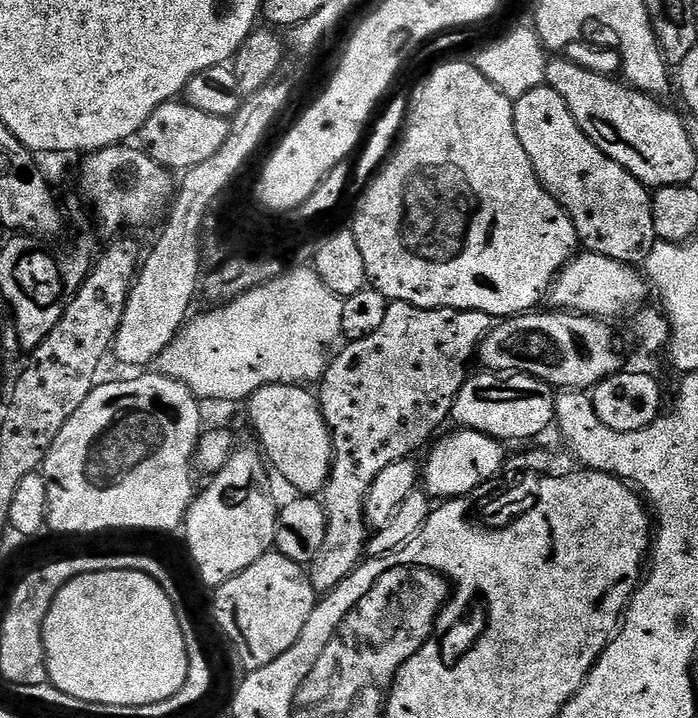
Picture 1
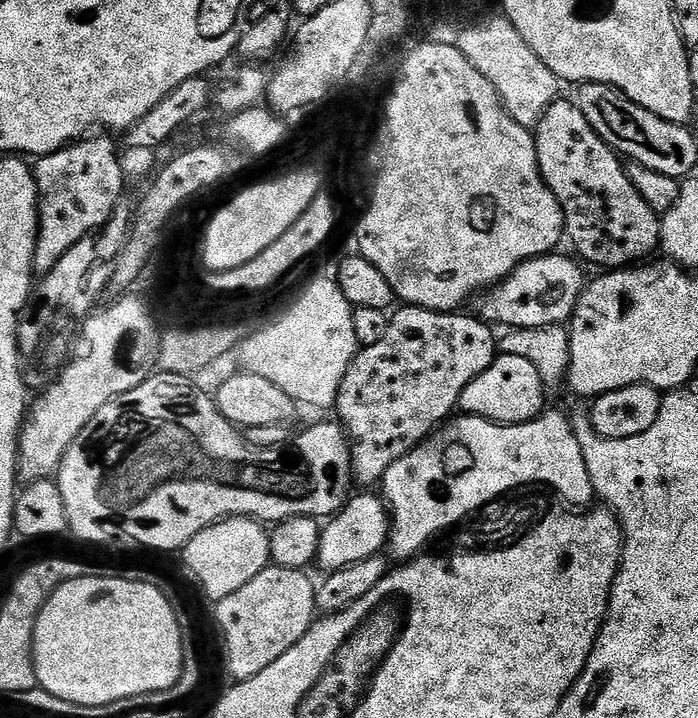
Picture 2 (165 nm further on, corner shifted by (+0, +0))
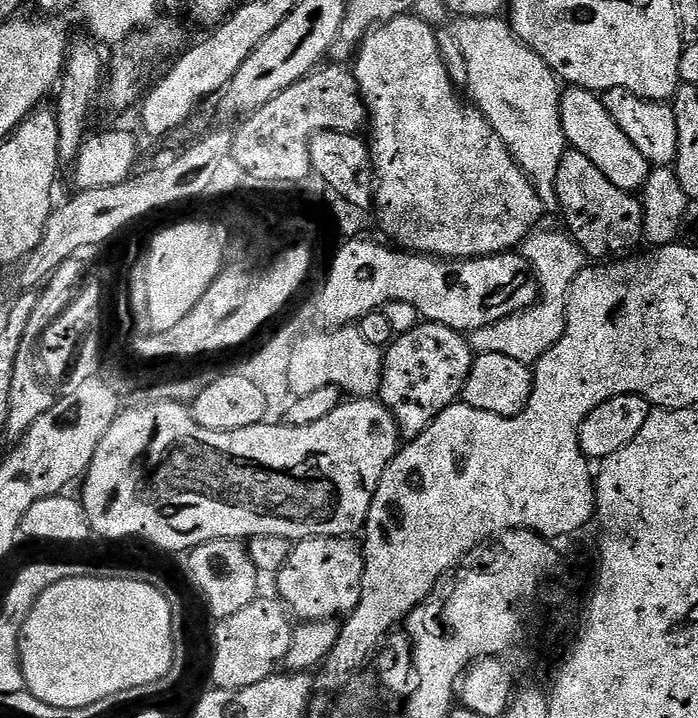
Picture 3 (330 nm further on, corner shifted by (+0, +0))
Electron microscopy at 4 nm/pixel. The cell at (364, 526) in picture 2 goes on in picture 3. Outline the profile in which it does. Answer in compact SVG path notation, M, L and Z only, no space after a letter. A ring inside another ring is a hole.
M311 536L293 547L286 566L275 573L279 599L297 621L331 620L351 614L362 598L364 550L346 536Z

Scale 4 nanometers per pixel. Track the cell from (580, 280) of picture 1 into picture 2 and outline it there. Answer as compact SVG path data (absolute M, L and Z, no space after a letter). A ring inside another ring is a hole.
M560 255L535 256L534 259L519 264L499 284L493 284L479 297L480 319L492 326L496 326L496 323L505 324L505 329L508 330L567 325L584 292L586 275L584 276L583 270L579 268L581 265L571 255Z

